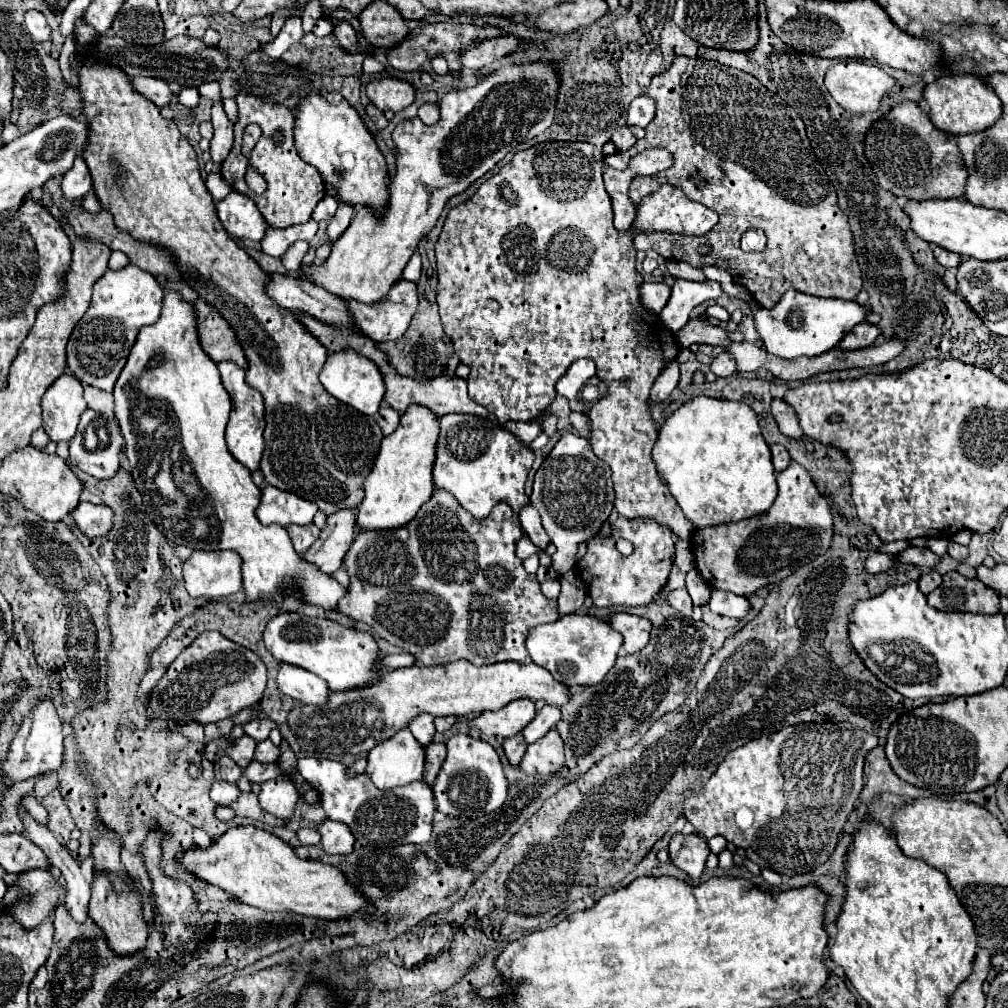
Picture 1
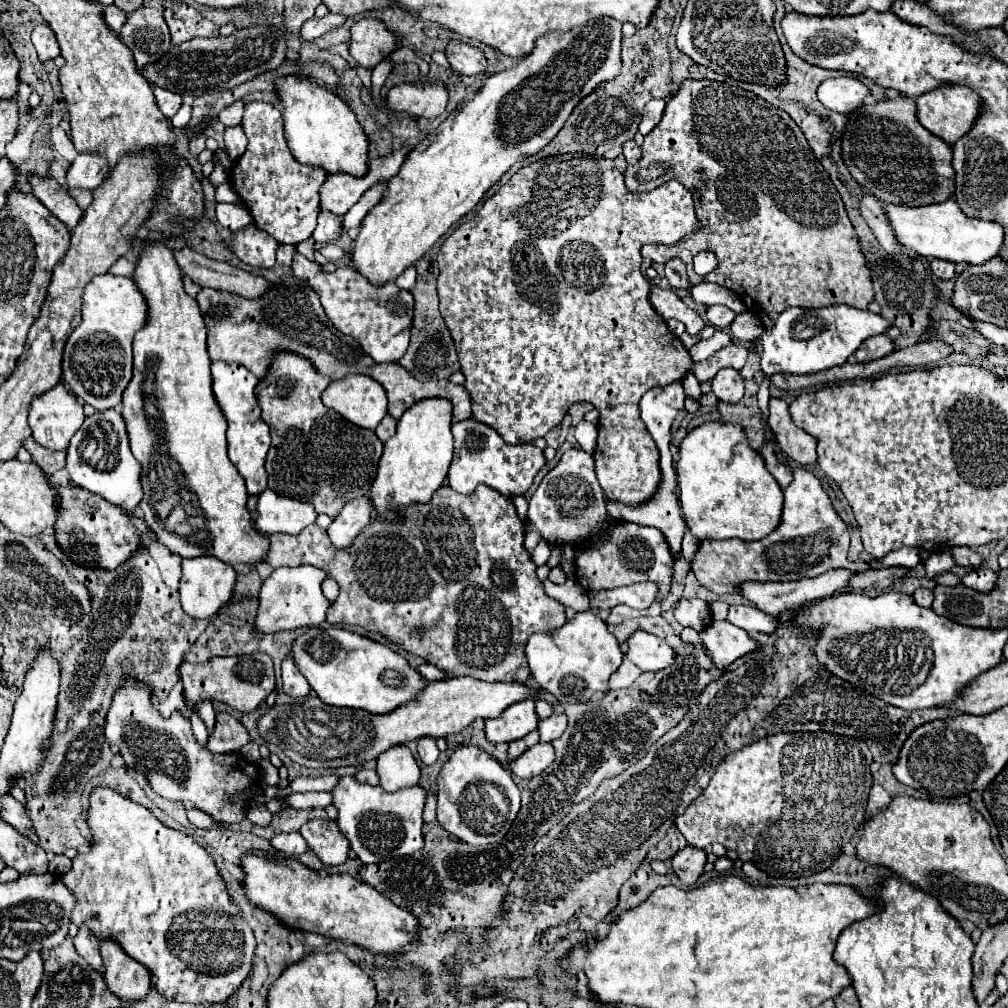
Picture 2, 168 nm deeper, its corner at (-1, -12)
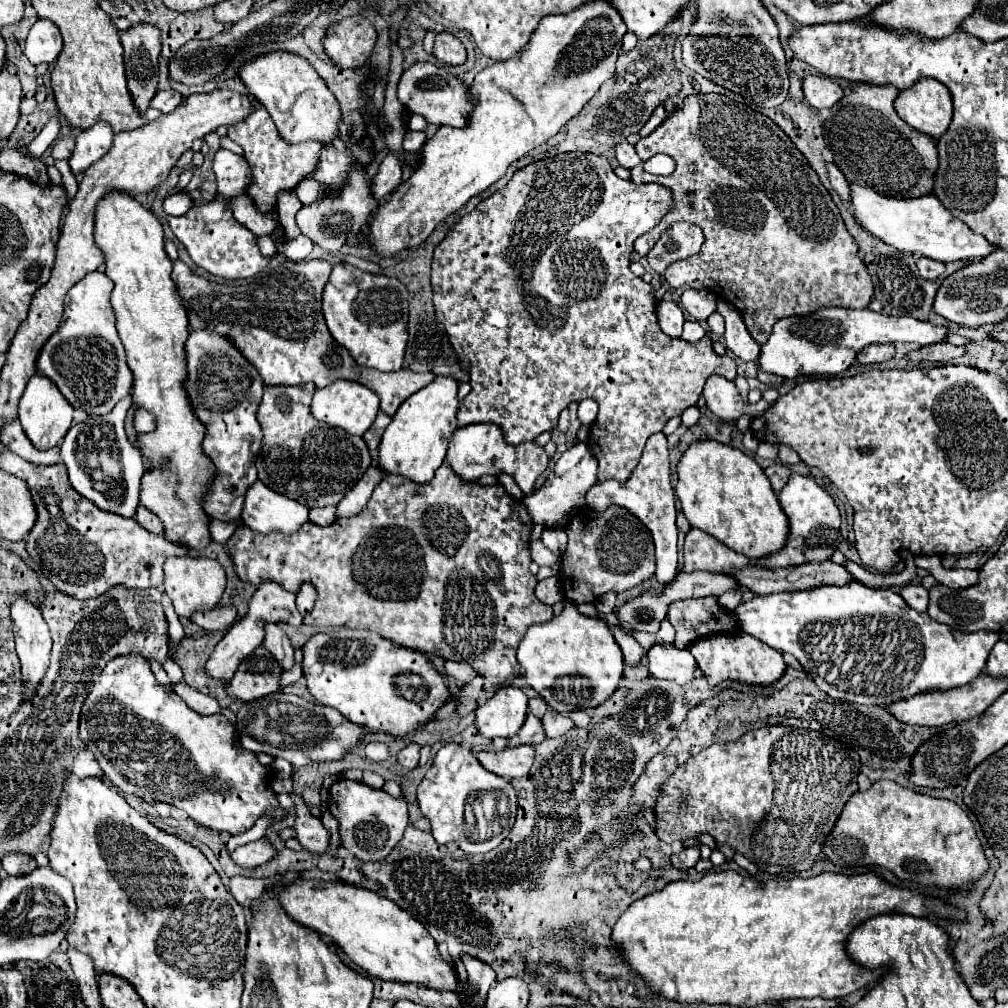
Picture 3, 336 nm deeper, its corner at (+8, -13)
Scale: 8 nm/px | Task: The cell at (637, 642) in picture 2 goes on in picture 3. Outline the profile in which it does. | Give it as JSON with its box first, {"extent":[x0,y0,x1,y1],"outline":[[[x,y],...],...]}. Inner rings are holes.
{"extent":[646,645,696,685],"outline":[[[654,645],[646,651],[646,667],[652,677],[672,679],[672,681],[684,685],[694,677],[692,675],[694,665],[696,665],[696,661],[688,649]]]}

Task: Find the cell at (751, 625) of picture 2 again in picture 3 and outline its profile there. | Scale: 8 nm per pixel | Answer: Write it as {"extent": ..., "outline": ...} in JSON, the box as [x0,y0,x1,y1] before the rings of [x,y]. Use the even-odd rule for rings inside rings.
{"extent":[734,581,1000,707],"outline":[[[858,581],[846,587],[826,585],[810,591],[776,593],[768,597],[756,595],[734,609],[734,621],[744,633],[768,643],[772,649],[792,653],[818,689],[830,697],[878,707],[886,707],[900,699],[910,699],[918,693],[970,683],[984,671],[990,649],[1000,641],[1000,633],[994,631],[964,633],[950,629],[948,625],[930,619],[928,613],[910,609],[892,589],[870,589]]]}

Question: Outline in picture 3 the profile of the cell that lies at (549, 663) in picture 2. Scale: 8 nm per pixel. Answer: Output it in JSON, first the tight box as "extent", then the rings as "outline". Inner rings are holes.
{"extent":[518,599,624,713],"outline":[[[566,599],[562,603],[564,603],[564,609],[560,615],[552,617],[548,623],[528,627],[524,639],[518,645],[518,663],[524,669],[526,683],[552,709],[556,709],[560,713],[568,713],[568,711],[576,711],[582,707],[596,707],[606,697],[610,697],[620,683],[624,661],[622,661],[622,651],[620,651],[618,643],[614,641],[610,629],[606,627],[606,623],[602,623],[600,619],[592,619],[592,617],[578,613],[576,605],[572,605]]]}

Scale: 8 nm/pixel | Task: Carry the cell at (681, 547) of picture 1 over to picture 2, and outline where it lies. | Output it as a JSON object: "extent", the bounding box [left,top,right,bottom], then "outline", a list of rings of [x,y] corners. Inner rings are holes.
{"extent":[681,530,697,562],"outline":[[[687,530],[685,532],[685,538],[683,538],[683,548],[681,548],[681,554],[687,558],[687,562],[693,558],[693,554],[697,552],[697,538]]]}

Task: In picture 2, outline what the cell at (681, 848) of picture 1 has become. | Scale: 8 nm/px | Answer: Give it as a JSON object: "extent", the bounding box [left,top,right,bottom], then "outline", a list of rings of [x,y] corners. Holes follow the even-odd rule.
{"extent":[673,848,707,884],"outline":[[[683,848],[673,856],[673,872],[685,884],[695,884],[695,880],[703,874],[703,866],[707,862],[707,854],[699,848]]]}

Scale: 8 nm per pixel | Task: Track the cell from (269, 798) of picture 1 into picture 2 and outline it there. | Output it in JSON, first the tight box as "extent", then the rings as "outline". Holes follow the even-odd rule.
{"extent":[301,820,349,864],"outline":[[[309,820],[301,828],[301,836],[323,864],[343,864],[347,860],[349,842],[333,820]]]}

